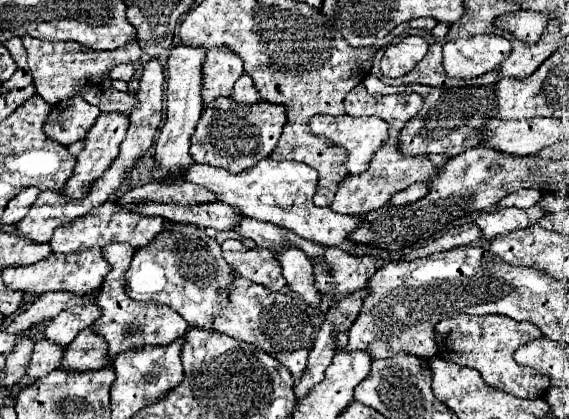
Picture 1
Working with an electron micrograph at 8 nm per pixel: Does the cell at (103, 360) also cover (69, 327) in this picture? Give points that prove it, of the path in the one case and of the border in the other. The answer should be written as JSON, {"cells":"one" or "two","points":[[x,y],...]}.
{"cells":"two","points":[[65,347],[71,344],[72,340],[84,328],[92,327]]}

